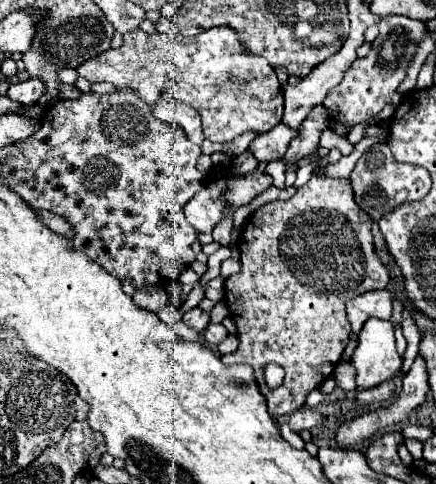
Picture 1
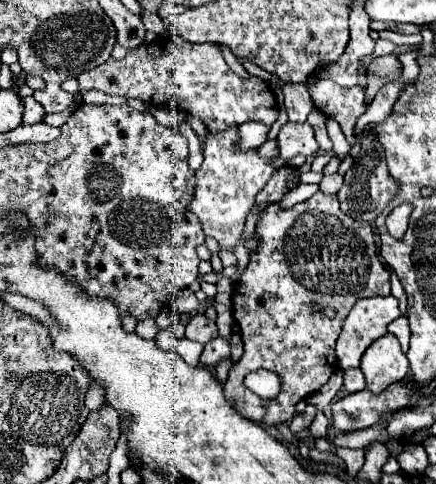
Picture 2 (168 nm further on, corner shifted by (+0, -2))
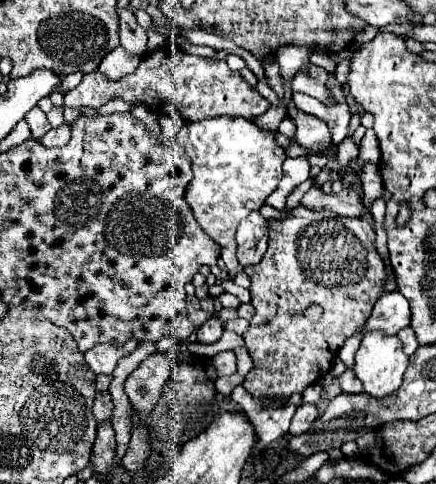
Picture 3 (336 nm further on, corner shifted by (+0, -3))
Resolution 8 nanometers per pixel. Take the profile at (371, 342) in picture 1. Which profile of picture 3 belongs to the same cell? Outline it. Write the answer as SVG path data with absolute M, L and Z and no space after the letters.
M366 332L354 360L356 362L352 370L356 378L364 384L364 392L374 398L384 398L394 394L400 388L402 376L408 368L408 356L402 350L402 342L398 340L398 336L386 336L384 332Z

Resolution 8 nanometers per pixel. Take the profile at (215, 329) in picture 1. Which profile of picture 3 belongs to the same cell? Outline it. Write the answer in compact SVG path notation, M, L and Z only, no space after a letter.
M220 352L212 358L212 364L216 366L218 374L234 374L236 372L236 354L234 352Z

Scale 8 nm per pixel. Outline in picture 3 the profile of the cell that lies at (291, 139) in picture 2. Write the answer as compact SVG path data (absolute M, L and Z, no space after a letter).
M288 102L288 114L300 114L294 116L296 122L296 142L302 144L304 148L312 150L314 154L322 154L332 146L332 134L328 124L322 118L310 116L310 114L302 114L294 102Z

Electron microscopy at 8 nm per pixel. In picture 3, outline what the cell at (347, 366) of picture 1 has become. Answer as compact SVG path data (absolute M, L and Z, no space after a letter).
M346 370L338 378L338 384L340 384L340 390L346 392L346 394L358 394L358 392L362 392L362 382L356 378L356 374L352 370Z

